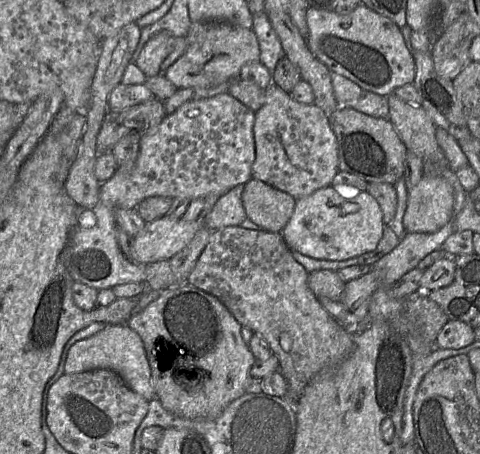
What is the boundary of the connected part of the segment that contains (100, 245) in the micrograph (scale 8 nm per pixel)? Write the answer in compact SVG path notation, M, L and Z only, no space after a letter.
M228 93L212 98L189 101L174 113L167 115L158 127L141 137L140 152L132 169L120 169L101 183L99 201L93 208L77 208L76 225L73 228L64 250L67 270L76 282L97 290L113 288L126 283L146 283L147 264L131 261L121 251L117 241L115 212L118 208L137 209L148 197L164 196L193 200L208 194L224 195L239 184L252 179L252 166L255 161L254 139L255 112Z

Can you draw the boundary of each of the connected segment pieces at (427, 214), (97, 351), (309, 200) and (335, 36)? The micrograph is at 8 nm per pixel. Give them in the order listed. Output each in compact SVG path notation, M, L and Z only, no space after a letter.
M424 162L424 176L422 179L408 191L407 195L407 208L405 214L403 216L403 226L405 227L407 232L421 232L421 233L433 233L444 227L452 218L453 216L453 208L454 208L454 189L450 182L443 176L437 174L425 174L425 162Z
M127 324L108 325L95 335L77 341L70 347L64 365L65 374L108 369L117 373L137 394L151 401L155 390L151 380L151 369L139 334Z
M329 185L296 198L295 209L281 235L291 250L326 260L347 260L376 248L384 229L383 213L367 191L352 198L342 197Z
M363 4L346 14L338 14L308 6L306 10L310 52L330 72L356 83L364 91L388 96L405 84L413 84L415 61L405 45L402 30L390 19Z

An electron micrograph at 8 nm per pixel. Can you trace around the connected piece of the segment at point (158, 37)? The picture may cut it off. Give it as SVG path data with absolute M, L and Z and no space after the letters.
M168 31L155 34L144 45L136 59L136 65L148 77L162 74L160 65L172 51L172 36Z

